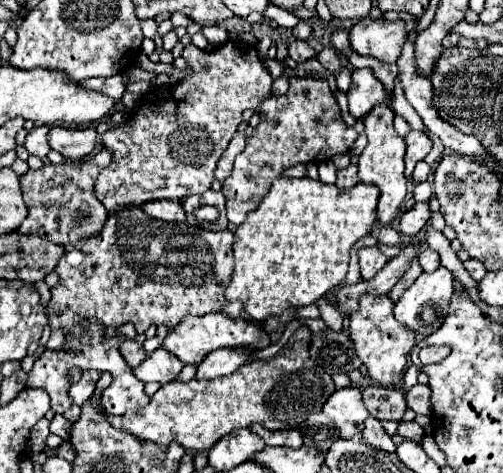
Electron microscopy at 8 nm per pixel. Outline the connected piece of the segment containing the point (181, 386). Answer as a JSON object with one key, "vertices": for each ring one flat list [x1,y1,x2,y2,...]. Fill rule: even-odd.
{"vertices":[[299,327,271,359,245,363,235,373,219,379,167,383,151,397,147,407,123,415,123,429,163,449,177,441,187,451,209,451,223,435,253,423,271,431,297,429,305,417,321,411,335,391,331,375,315,371,309,359,309,337,311,331]]}

